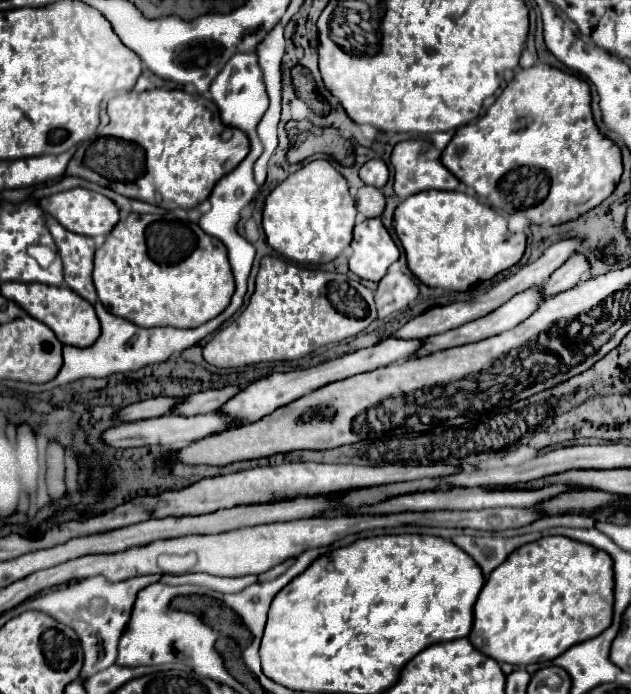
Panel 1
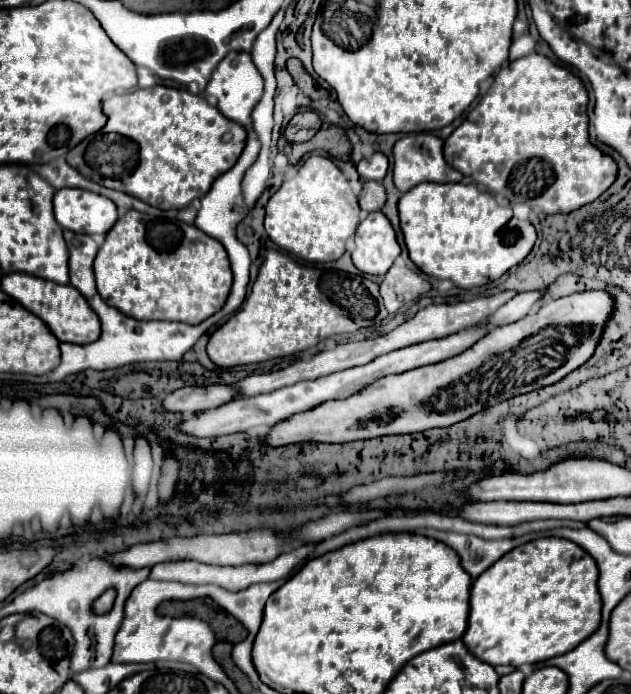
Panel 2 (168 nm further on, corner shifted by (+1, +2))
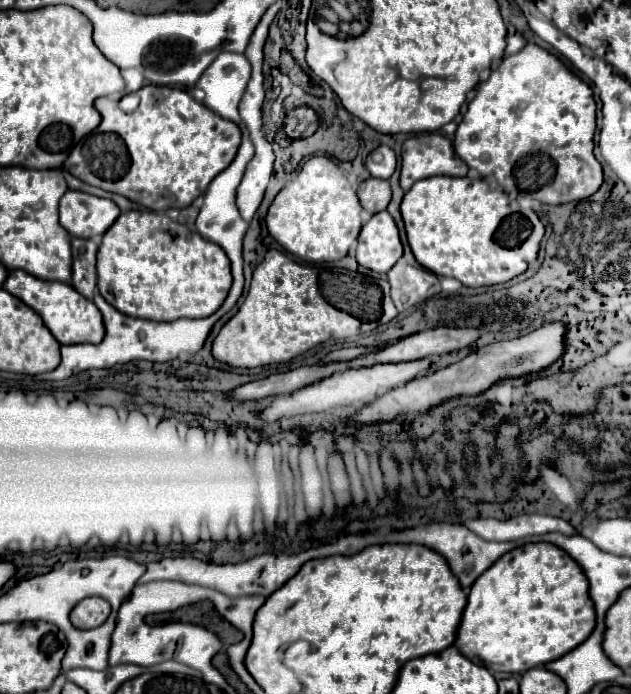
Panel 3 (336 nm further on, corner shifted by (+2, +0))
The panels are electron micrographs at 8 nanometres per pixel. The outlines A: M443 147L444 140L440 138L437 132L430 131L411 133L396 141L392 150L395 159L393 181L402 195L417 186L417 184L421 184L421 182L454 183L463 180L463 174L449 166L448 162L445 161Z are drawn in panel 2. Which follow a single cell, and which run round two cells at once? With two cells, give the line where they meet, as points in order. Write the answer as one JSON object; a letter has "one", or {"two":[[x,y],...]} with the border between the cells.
{"A":"one"}

